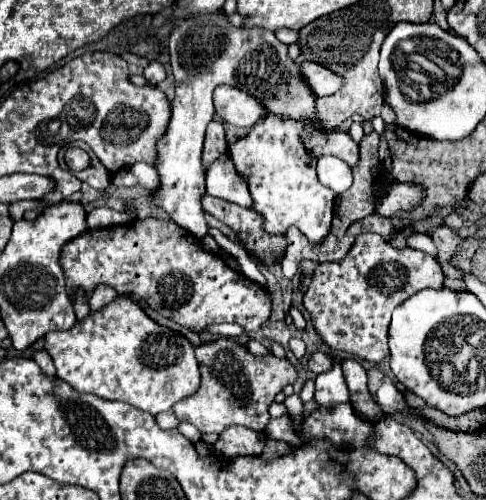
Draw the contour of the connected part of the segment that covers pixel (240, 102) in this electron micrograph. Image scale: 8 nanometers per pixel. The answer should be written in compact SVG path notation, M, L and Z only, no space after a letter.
M218 86L214 90L214 108L222 122L232 126L254 126L266 116L266 110L250 94L234 86Z

